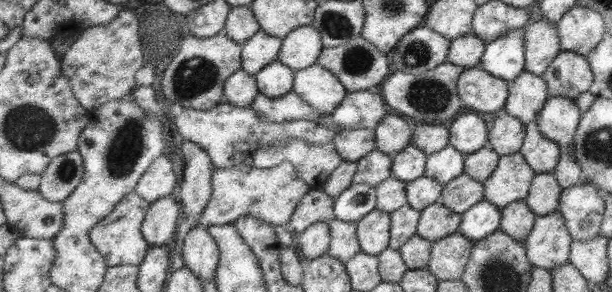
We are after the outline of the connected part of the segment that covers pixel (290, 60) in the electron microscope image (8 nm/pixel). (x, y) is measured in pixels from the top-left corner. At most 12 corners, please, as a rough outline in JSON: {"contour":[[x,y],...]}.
{"contour":[[299,27],[284,39],[278,60],[295,72],[318,62],[317,28]]}

